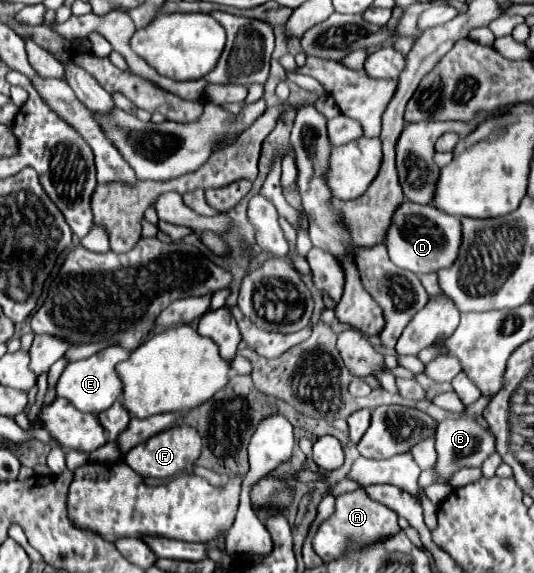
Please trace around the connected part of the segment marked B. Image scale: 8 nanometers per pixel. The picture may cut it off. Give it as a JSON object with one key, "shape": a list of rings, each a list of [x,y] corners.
{"shape":[[[490,395],[480,397],[478,401],[474,401],[472,405],[468,405],[462,413],[462,417],[458,419],[444,419],[442,423],[438,423],[436,429],[436,445],[438,445],[438,473],[440,473],[440,483],[444,483],[456,469],[460,467],[482,467],[482,463],[496,453],[496,437],[484,429],[480,425],[480,417],[484,415],[484,409],[490,403]]]}

